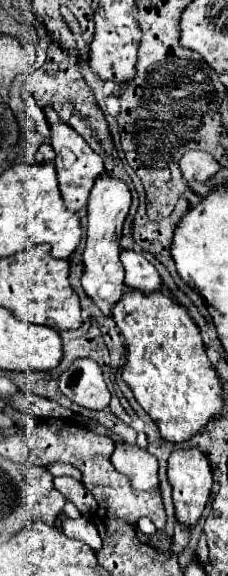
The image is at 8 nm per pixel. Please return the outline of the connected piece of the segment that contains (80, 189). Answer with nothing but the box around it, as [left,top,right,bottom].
[44,107,104,213]

